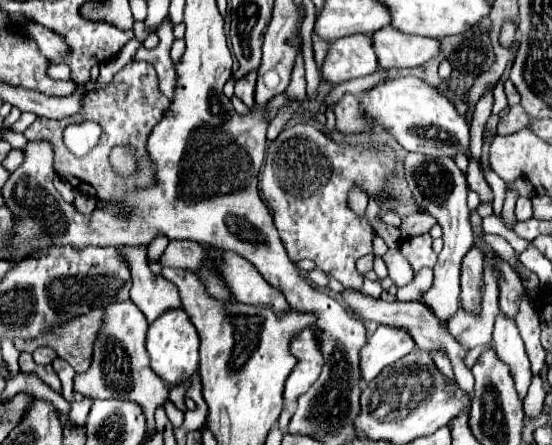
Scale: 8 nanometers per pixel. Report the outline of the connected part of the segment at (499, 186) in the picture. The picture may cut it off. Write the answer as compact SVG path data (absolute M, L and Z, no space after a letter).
M481 165L481 169L484 173L484 177L488 185L490 186L493 194L494 194L494 200L493 200L493 212L500 212L503 208L503 203L505 199L505 193L506 193L506 185L500 177L494 173L494 171L491 168L483 168Z

